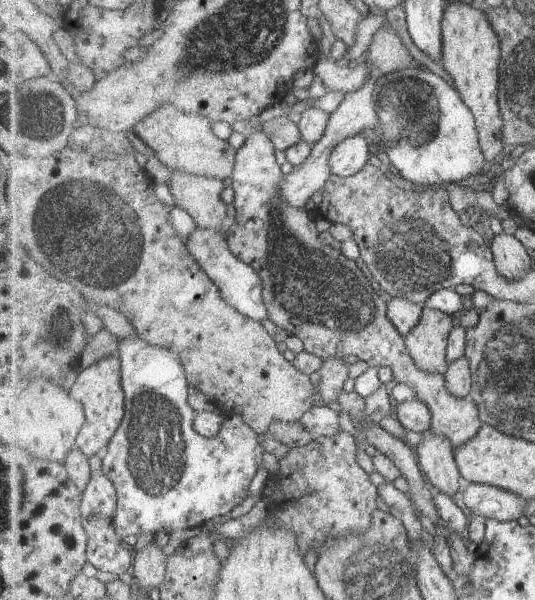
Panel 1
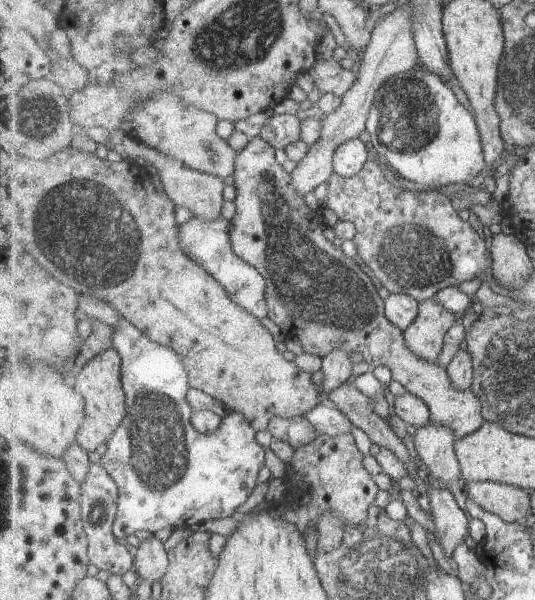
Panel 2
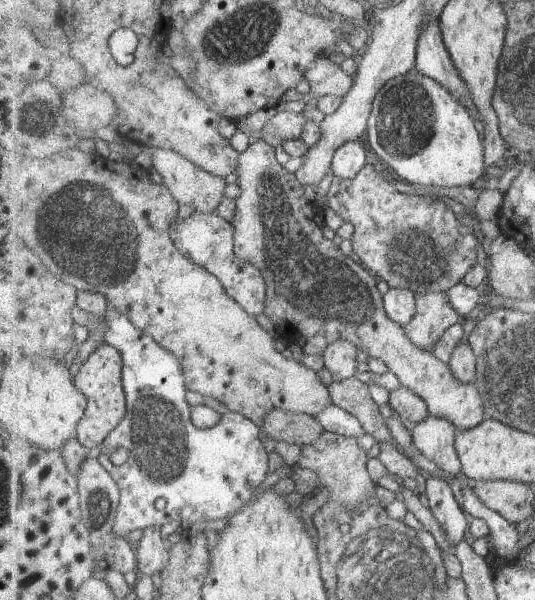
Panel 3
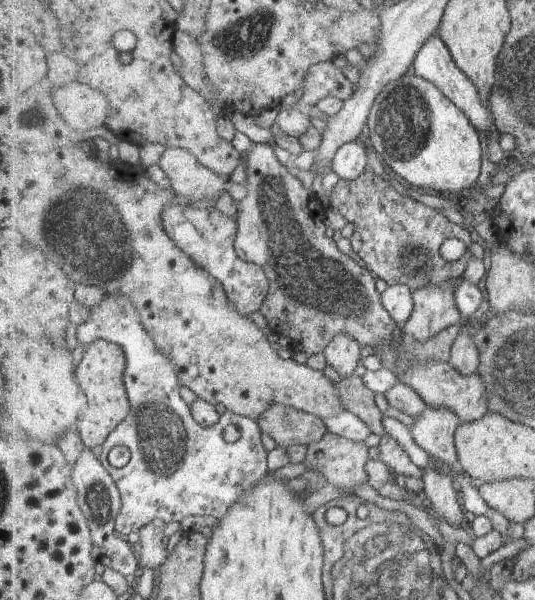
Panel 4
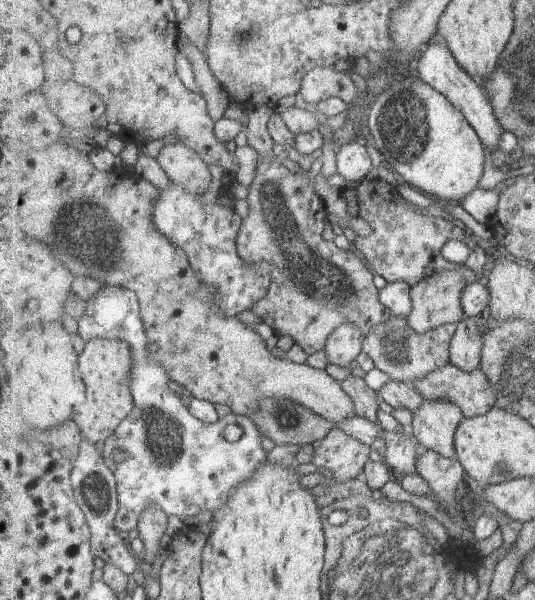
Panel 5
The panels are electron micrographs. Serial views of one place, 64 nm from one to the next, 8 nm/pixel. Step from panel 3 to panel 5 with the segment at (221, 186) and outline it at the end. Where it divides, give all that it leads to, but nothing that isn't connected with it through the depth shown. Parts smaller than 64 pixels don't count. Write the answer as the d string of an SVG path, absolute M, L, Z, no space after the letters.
M166 141L156 159L172 182L188 189L190 193L205 194L213 184L213 174L207 168L208 164L187 144Z

